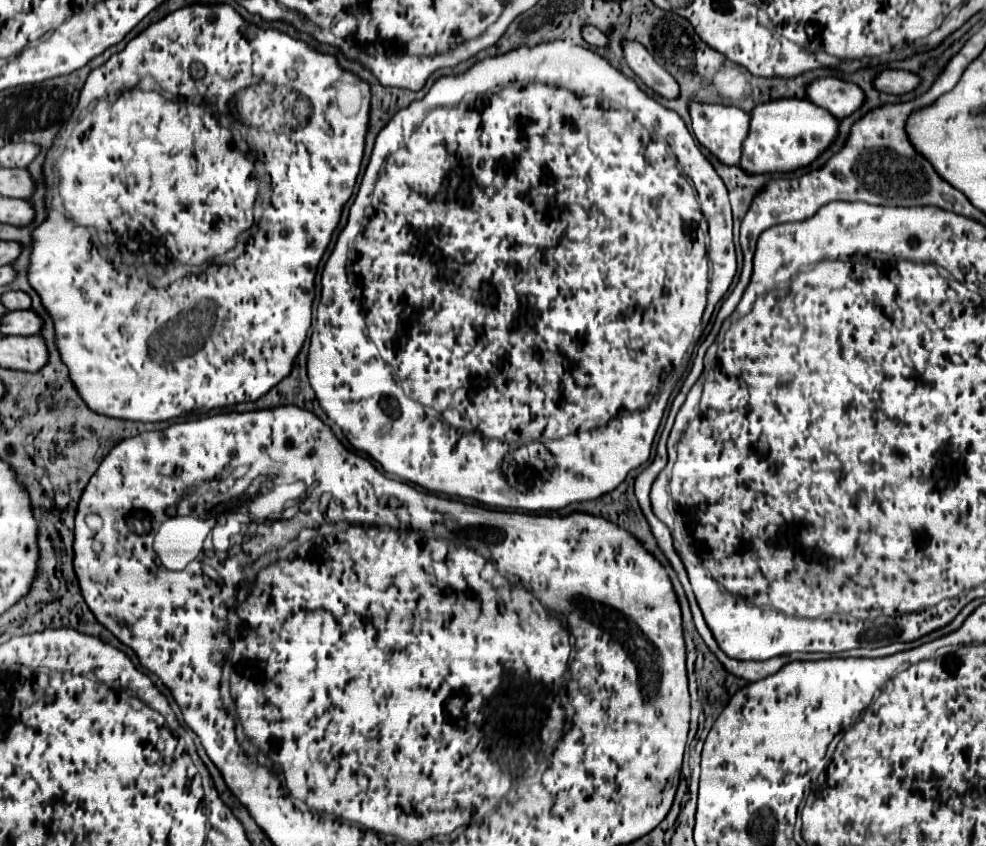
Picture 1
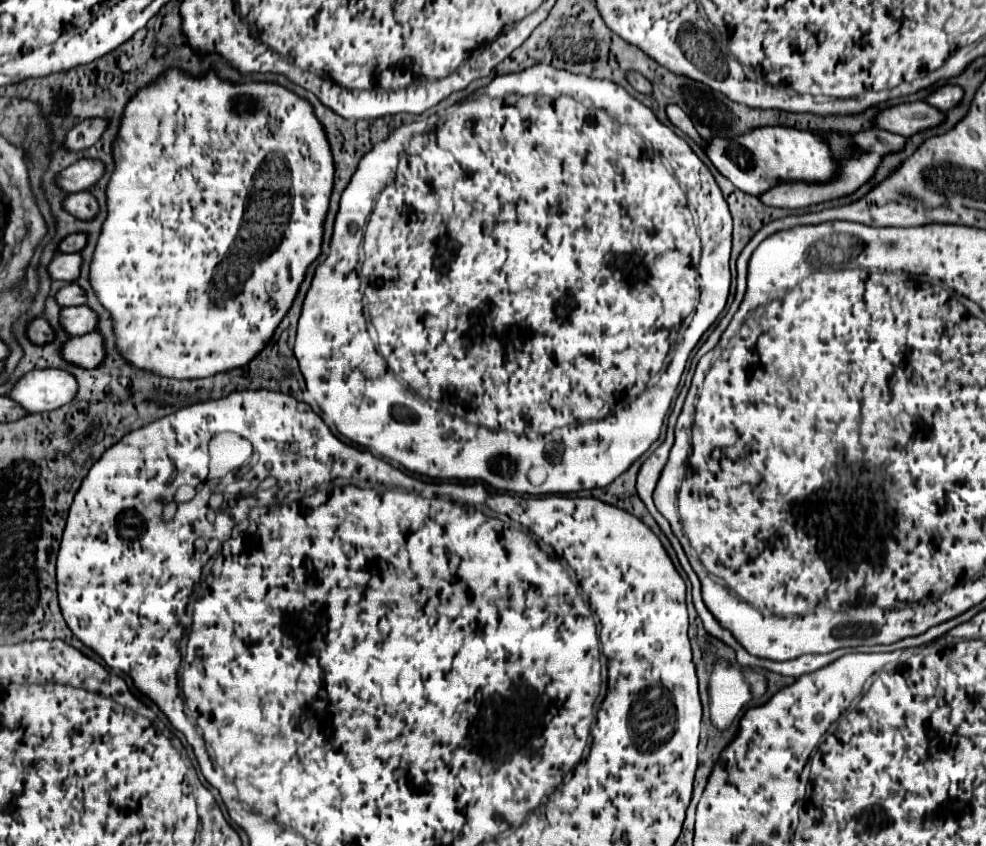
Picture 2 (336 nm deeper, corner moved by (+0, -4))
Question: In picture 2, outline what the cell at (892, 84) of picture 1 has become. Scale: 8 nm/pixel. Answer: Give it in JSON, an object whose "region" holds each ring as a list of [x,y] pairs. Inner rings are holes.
{"region":[[[946,84],[946,86],[940,86],[938,90],[934,90],[928,98],[926,98],[926,104],[938,108],[940,112],[946,112],[950,108],[954,108],[960,100],[962,100],[964,92],[960,86],[956,84]]]}

